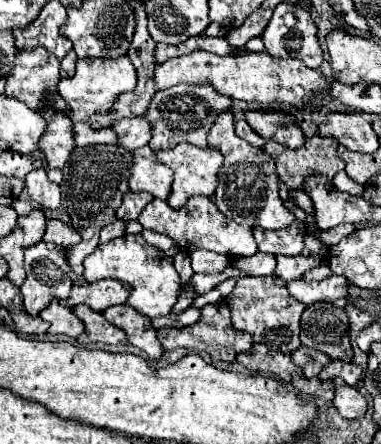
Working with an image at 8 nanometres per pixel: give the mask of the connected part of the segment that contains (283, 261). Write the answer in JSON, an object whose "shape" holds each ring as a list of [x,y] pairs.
{"shape":[[[327,247],[319,253],[319,255],[297,255],[297,257],[289,257],[289,255],[277,255],[277,269],[275,269],[275,275],[279,279],[283,279],[285,283],[289,283],[291,279],[299,279],[305,271],[317,267],[317,265],[327,265],[327,257],[329,257],[329,251]]]}

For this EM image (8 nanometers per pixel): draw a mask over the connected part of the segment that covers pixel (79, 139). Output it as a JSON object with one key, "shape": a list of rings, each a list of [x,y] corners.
{"shape":[[[75,123],[73,125],[73,133],[75,133],[75,145],[77,147],[87,147],[97,144],[118,144],[118,136],[115,131],[103,129],[103,131],[91,131],[89,123]]]}

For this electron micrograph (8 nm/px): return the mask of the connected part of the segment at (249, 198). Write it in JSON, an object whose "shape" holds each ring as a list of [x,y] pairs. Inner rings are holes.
{"shape":[[[225,111],[217,117],[207,141],[209,147],[215,147],[225,157],[225,163],[219,169],[219,185],[213,199],[221,213],[225,213],[239,225],[263,229],[279,229],[295,221],[295,215],[285,207],[283,199],[279,197],[279,177],[275,171],[275,161],[263,149],[251,147],[251,143],[235,135],[231,111]]]}

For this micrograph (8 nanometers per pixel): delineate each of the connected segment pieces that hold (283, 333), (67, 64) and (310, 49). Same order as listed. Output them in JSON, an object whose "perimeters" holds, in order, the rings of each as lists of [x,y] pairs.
{"perimeters":[[[[275,275],[269,277],[241,277],[229,297],[225,297],[227,307],[231,309],[233,327],[239,331],[251,333],[255,343],[263,343],[273,351],[291,353],[301,347],[299,331],[301,331],[301,315],[305,305],[295,301],[285,283],[279,281]]],[[[69,51],[69,53],[61,59],[61,77],[71,77],[71,75],[75,73],[75,61],[77,61],[75,51]]],[[[289,1],[277,5],[273,9],[273,17],[271,17],[271,21],[265,27],[261,37],[265,41],[265,49],[275,57],[283,57],[283,59],[293,57],[293,59],[303,61],[311,69],[317,69],[323,63],[323,49],[321,49],[321,45],[317,41],[317,27],[311,21],[309,13],[303,11],[299,5],[293,5]]]]}

